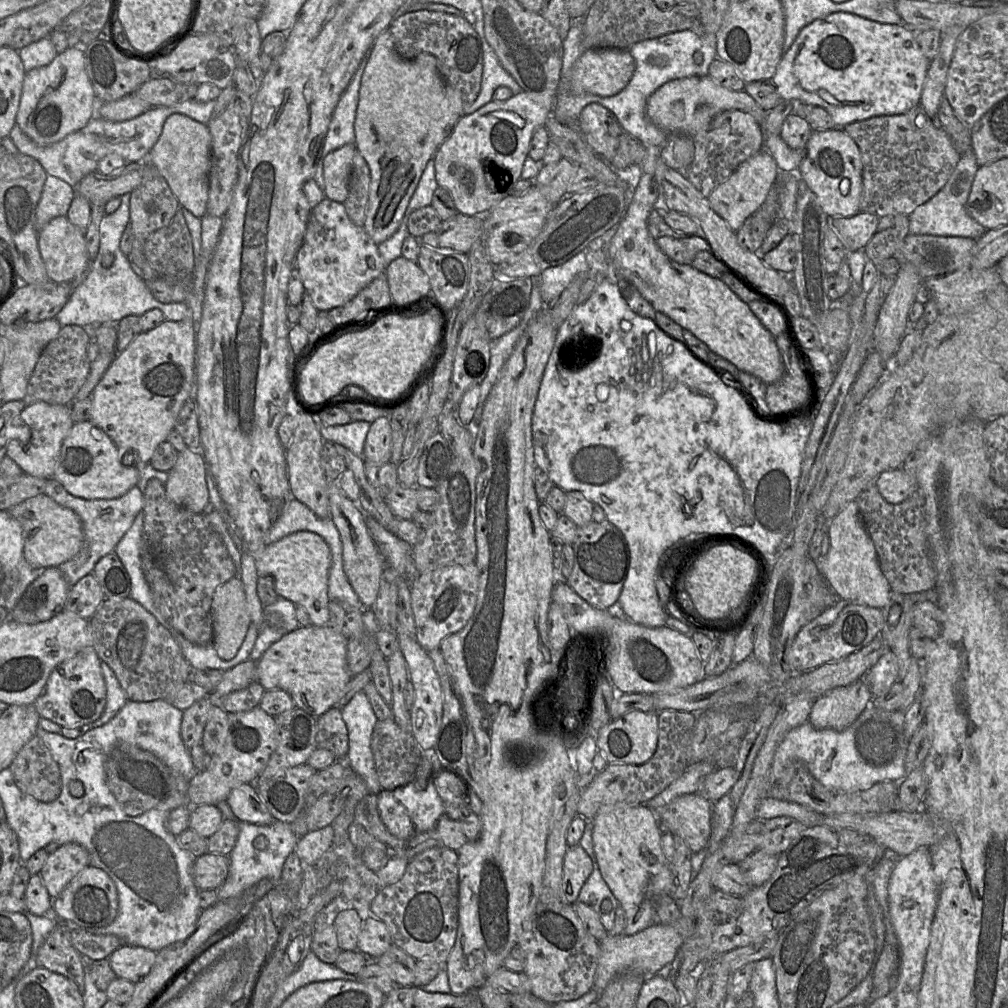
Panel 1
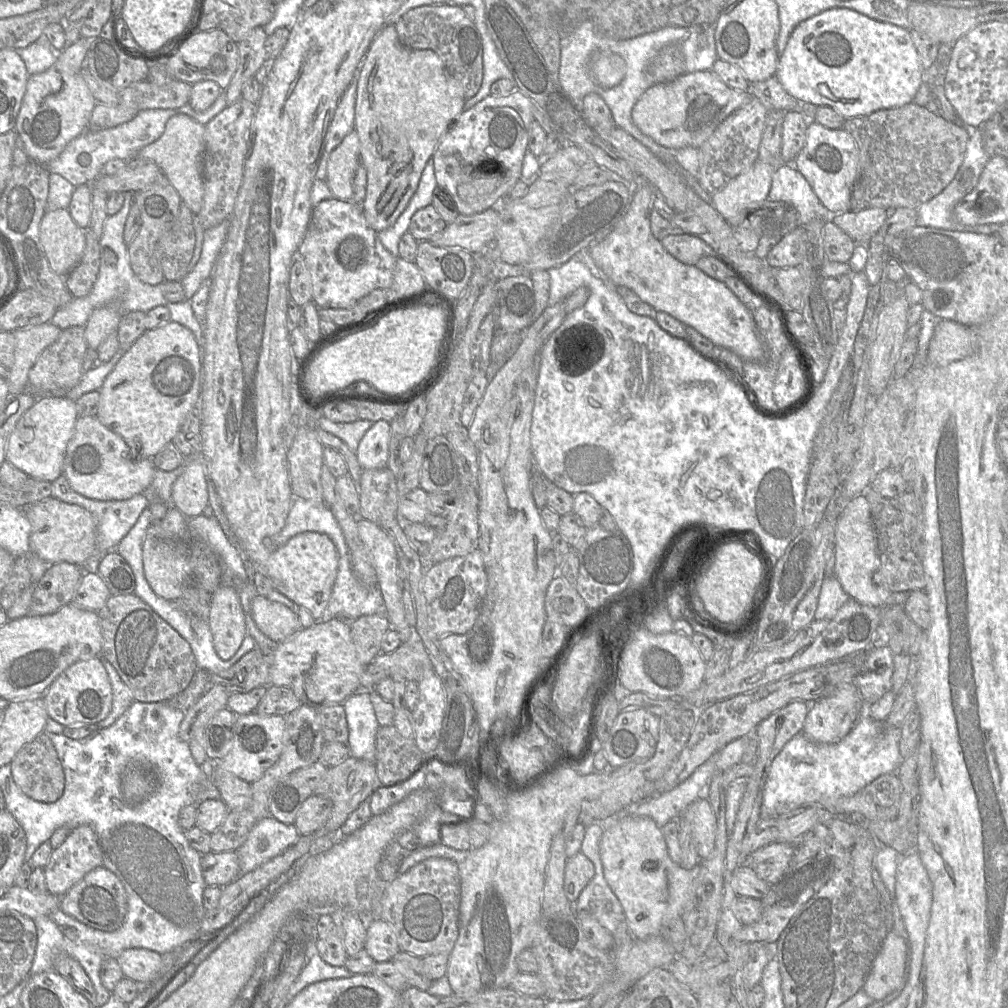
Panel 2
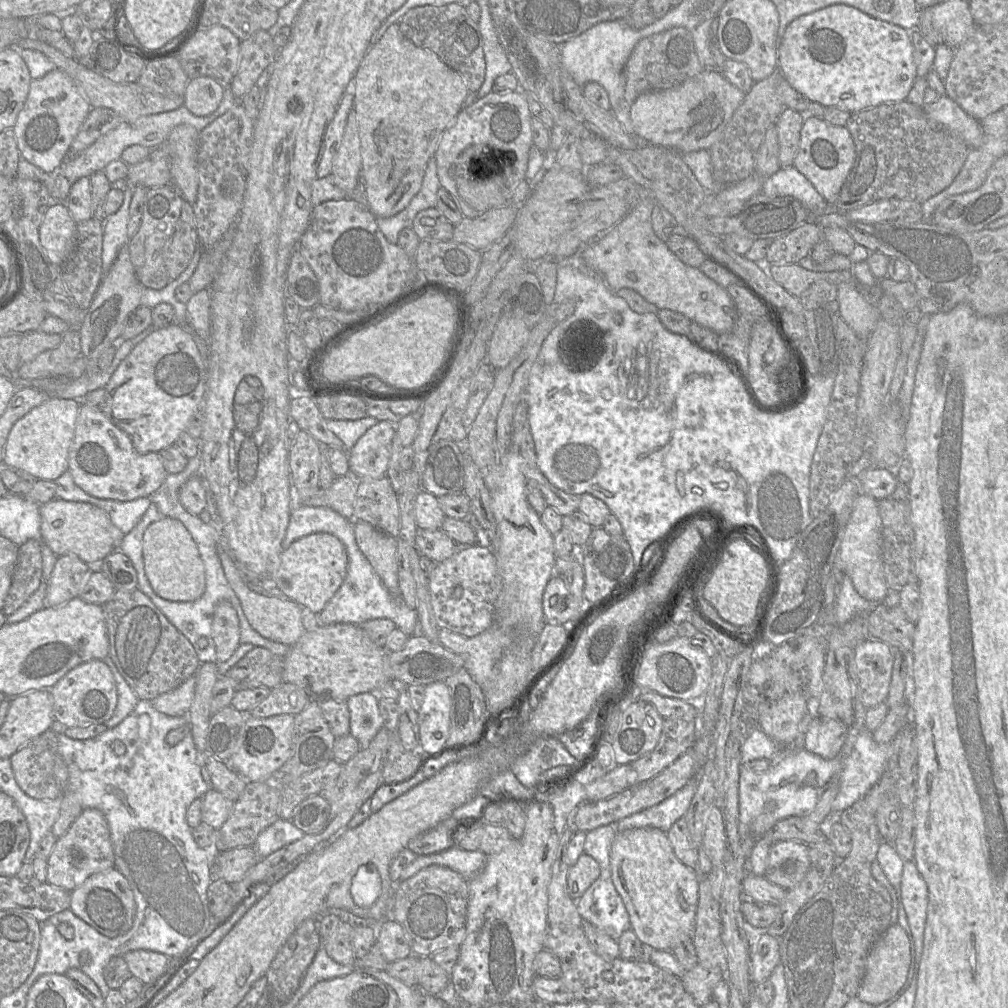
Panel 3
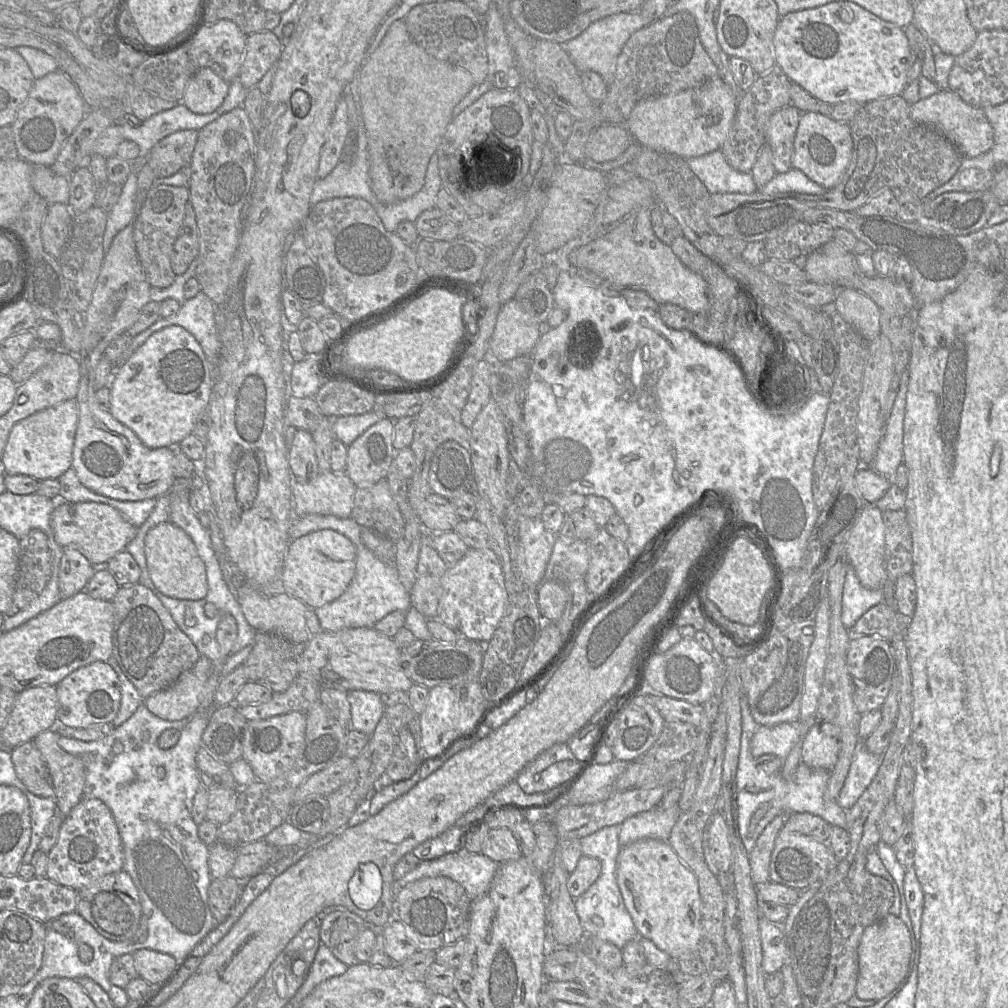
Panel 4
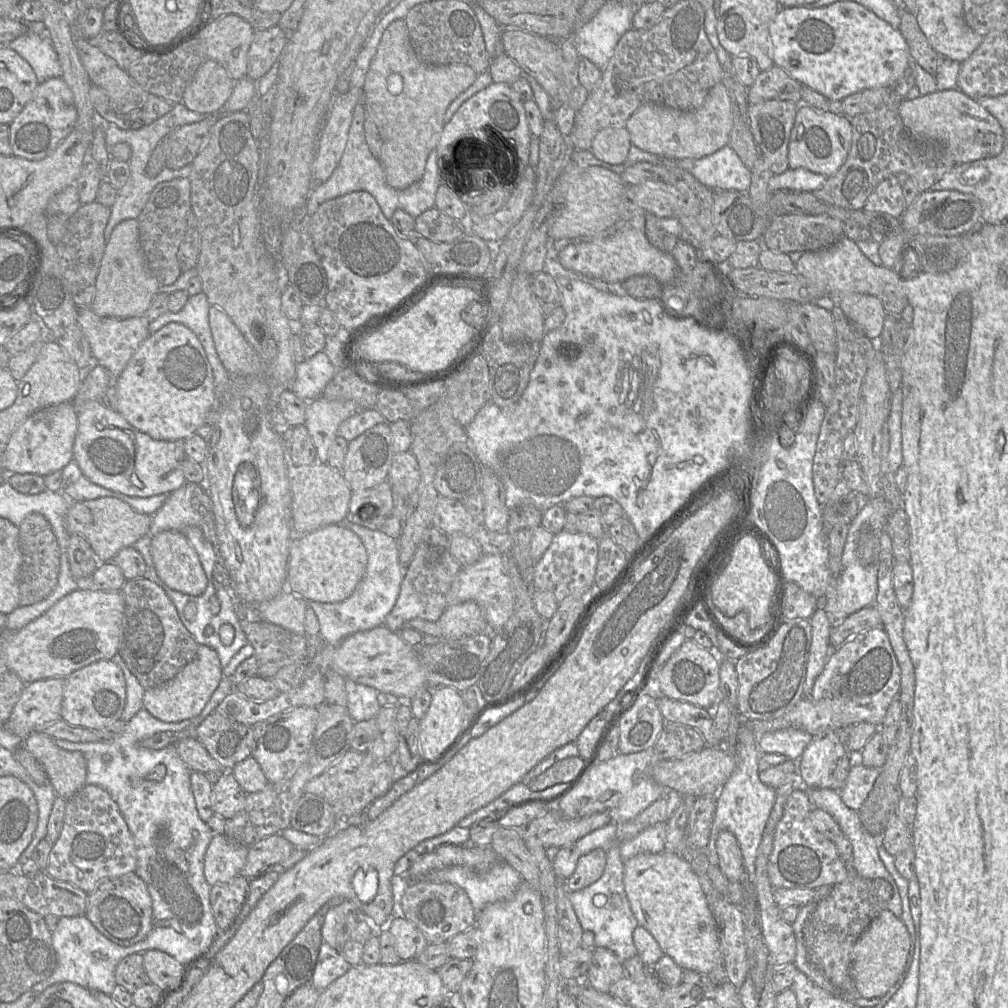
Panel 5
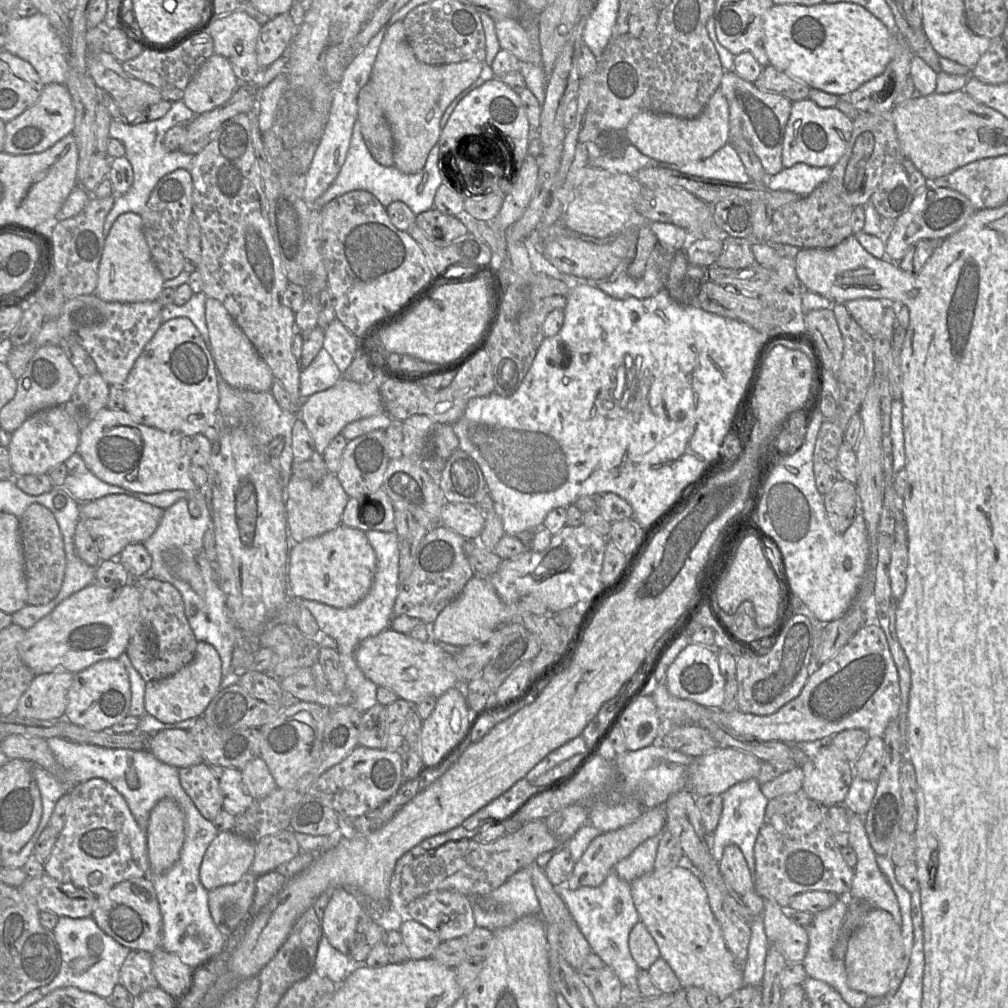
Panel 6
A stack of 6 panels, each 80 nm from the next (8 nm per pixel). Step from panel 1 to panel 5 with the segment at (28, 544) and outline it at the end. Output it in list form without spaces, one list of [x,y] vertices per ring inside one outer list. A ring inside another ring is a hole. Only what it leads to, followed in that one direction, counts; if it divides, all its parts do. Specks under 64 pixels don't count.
[[[114,497],[72,502],[65,516],[70,535],[83,536],[91,545],[100,562],[109,562],[123,548],[133,546],[150,529],[152,515],[135,511],[126,502]]]

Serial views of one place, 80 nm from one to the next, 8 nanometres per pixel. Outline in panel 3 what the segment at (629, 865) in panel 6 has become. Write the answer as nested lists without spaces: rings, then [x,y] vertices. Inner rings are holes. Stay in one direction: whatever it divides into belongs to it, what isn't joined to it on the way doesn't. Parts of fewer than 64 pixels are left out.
[[[697,779],[689,781],[683,788],[672,796],[650,808],[632,814],[619,820],[615,824],[609,824],[622,832],[635,828],[651,827],[666,833],[673,823],[683,817],[696,793]]]

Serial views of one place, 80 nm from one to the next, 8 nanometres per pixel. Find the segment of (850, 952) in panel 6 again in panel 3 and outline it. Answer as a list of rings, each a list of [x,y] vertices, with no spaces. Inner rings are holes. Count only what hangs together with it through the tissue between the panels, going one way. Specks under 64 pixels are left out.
[[[897,922],[890,925],[877,939],[869,951],[866,972],[859,986],[857,996],[872,1005],[881,1004],[897,992],[903,992],[916,972],[916,957],[911,937]]]

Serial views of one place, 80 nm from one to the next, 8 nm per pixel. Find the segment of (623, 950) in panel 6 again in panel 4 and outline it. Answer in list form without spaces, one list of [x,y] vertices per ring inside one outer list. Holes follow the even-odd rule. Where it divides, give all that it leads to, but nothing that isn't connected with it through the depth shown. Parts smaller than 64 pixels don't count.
[[[616,854],[599,856],[602,864],[600,876],[581,896],[574,899],[574,905],[581,926],[587,936],[608,941],[621,950],[629,941],[639,936],[617,884],[617,857]]]

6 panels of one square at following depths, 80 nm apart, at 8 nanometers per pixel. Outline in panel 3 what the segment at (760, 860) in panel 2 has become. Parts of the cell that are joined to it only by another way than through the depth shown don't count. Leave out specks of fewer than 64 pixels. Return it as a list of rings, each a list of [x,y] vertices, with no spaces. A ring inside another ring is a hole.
[[[780,840],[771,846],[764,877],[773,884],[789,889],[804,878],[809,867],[807,844]]]

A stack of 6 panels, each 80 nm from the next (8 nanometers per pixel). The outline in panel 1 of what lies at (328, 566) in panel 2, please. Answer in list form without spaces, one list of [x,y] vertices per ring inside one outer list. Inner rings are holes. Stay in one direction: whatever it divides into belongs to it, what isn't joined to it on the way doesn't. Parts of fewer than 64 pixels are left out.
[[[297,531],[278,541],[266,545],[261,553],[255,554],[255,565],[259,577],[272,576],[276,593],[306,609],[311,625],[325,626],[329,624],[328,574],[331,566],[331,550],[326,541],[317,533]]]

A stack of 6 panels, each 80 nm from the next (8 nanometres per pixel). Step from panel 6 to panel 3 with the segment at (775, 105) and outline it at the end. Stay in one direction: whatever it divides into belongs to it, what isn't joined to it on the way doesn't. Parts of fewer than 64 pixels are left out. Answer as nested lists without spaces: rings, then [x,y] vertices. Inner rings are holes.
[[[784,107],[775,122],[778,132],[780,168],[788,168],[793,165],[799,148],[804,119],[803,113]]]

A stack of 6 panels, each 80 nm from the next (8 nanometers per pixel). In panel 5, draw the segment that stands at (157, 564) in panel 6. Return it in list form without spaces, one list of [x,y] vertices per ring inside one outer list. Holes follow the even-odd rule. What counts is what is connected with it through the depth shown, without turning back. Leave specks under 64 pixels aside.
[[[186,481],[181,487],[170,492],[157,513],[152,516],[150,529],[147,532],[152,537],[145,545],[152,562],[151,541],[155,535],[165,530],[183,531],[189,526],[200,526],[202,515],[194,510],[190,503],[197,485]]]

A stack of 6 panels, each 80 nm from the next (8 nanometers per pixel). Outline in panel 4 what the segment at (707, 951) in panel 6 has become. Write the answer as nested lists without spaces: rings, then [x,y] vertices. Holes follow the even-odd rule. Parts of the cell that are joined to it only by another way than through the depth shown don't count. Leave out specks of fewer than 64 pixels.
[[[646,838],[620,847],[616,877],[639,937],[651,940],[675,960],[686,953],[698,953],[702,934],[698,880],[668,841]]]

